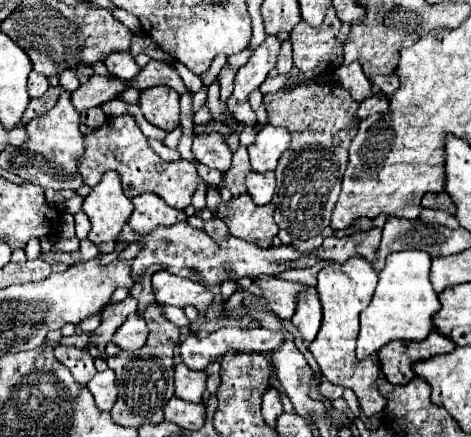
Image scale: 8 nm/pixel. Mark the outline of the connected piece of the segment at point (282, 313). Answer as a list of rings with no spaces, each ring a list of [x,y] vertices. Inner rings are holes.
[[[263,275],[253,279],[261,289],[261,303],[263,309],[275,313],[279,319],[289,319],[295,313],[297,293],[303,289],[301,283],[283,281],[279,277]]]

